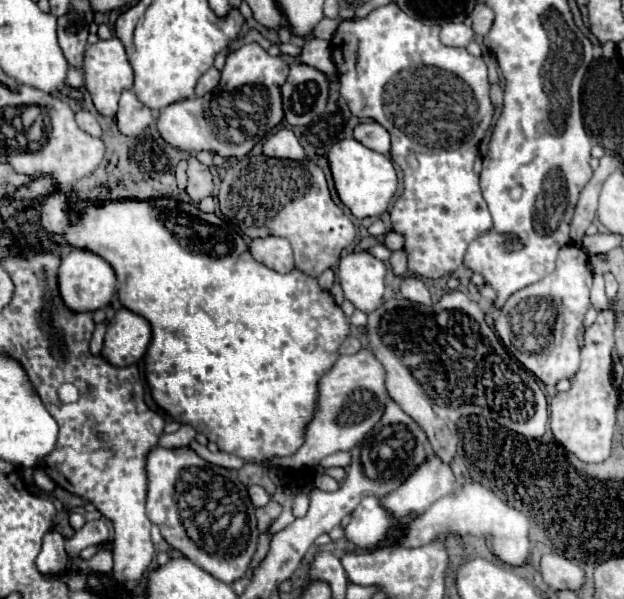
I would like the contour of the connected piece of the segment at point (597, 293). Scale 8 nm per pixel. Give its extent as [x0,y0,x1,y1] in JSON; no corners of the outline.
[592,274,608,312]

